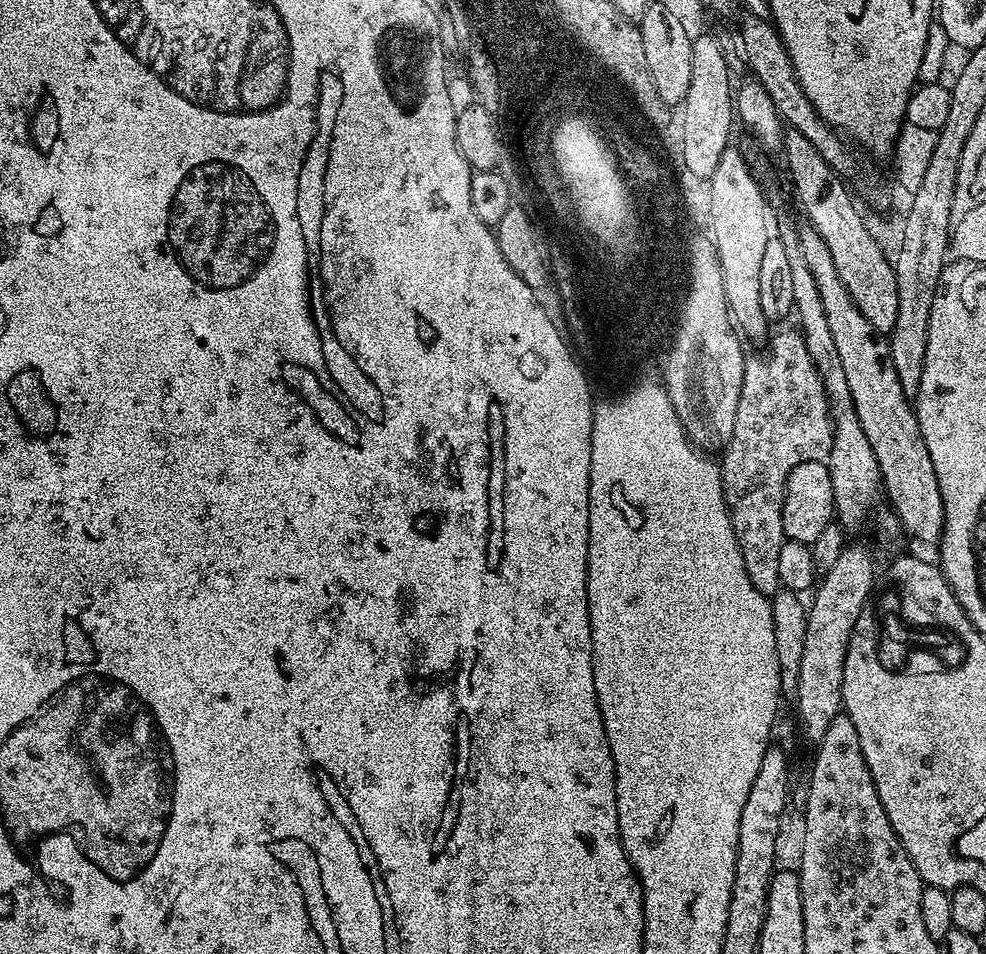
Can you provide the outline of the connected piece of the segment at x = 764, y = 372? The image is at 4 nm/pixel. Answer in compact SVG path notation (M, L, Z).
M796 330L774 336L767 341L768 353L765 356L749 355L745 359L738 410L734 413L734 432L730 434L730 442L722 449L718 460L724 501L730 514L734 538L740 547L742 562L746 562L746 574L750 574L750 582L754 582L754 590L769 598L782 588L778 578L778 557L786 539L782 530L782 510L790 470L802 462L827 461L832 442L832 418L826 390L807 353L803 336Z

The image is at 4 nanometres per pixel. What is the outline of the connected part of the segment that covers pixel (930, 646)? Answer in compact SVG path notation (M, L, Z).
M885 567L879 573L878 579L873 583L872 590L882 592L879 594L876 606L864 606L870 610L870 620L874 622L874 636L876 636L876 658L888 658L896 670L912 670L912 672L936 672L944 670L944 674L957 673L968 660L968 642L960 646L940 646L924 638L922 632L916 632L910 622L908 614L904 612L904 578L902 584L889 568Z

